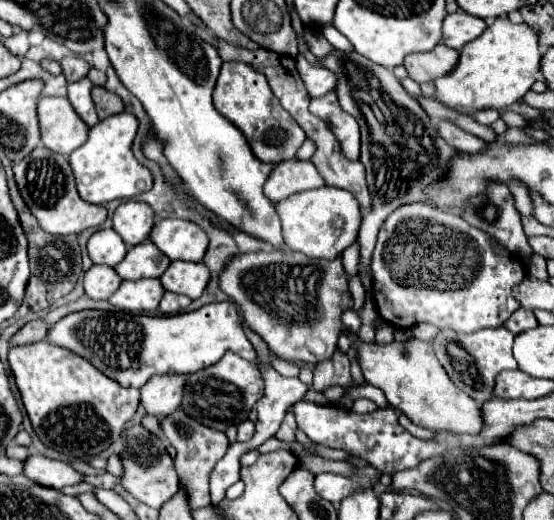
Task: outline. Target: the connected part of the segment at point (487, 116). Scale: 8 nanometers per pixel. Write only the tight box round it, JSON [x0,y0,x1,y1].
[472,110,500,126]

